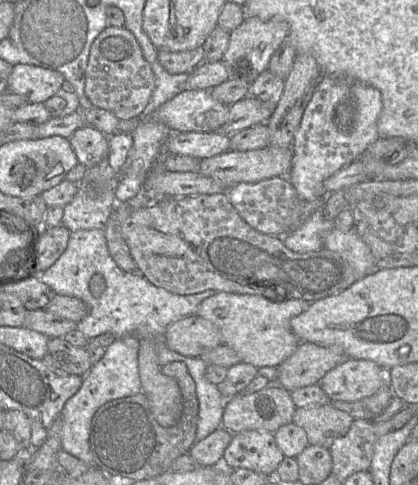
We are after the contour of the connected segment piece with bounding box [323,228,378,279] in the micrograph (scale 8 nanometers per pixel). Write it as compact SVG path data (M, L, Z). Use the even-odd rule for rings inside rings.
M333 228L326 234L323 248L340 254L354 269L358 279L378 270L369 246L354 229L342 232Z

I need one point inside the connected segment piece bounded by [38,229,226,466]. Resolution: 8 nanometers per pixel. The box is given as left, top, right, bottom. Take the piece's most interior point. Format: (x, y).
(128, 305)

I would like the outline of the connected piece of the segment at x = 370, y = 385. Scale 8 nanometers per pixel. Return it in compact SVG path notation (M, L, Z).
M347 358L317 383L331 401L353 402L374 394L386 382L386 370L371 360Z

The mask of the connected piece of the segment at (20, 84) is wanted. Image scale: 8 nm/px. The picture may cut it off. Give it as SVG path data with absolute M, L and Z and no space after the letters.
M15 64L8 78L8 91L24 96L29 103L43 103L54 96L65 81L58 71Z

